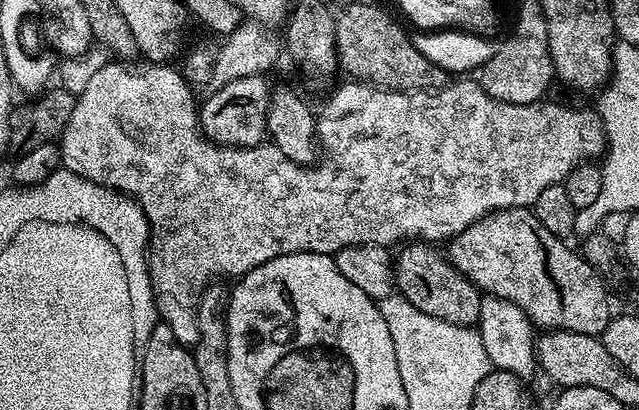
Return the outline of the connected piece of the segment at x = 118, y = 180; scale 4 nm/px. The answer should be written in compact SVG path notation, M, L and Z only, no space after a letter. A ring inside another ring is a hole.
M107 61L103 65L103 69L99 69L99 73L95 73L95 77L91 77L91 81L87 81L87 89L83 89L81 95L76 96L77 104L75 109L71 113L70 120L67 121L67 125L62 129L62 133L59 136L59 150L61 152L61 167L66 171L75 173L79 177L83 177L87 181L95 181L99 185L104 187L110 187L113 191L120 191L134 199L143 209L143 213L147 217L149 222L149 246L147 248L147 262L149 264L149 280L153 286L153 301L157 305L157 314L167 325L171 325L171 333L175 333L175 337L179 337L179 341L184 347L190 349L197 346L199 341L199 325L197 324L197 310L201 304L201 298L205 293L206 287L210 283L220 280L221 275L233 275L232 277L240 277L251 269L255 269L259 265L263 265L267 261L271 261L275 257L283 257L284 255L290 255L296 251L314 251L320 255L333 255L336 252L341 251L345 247L350 247L351 245L363 245L364 243L370 243L371 245L379 245L380 247L392 248L393 243L396 245L404 244L406 241L438 241L437 239L442 239L442 241L447 241L453 236L463 233L463 229L467 229L473 223L478 223L484 215L491 215L494 211L506 211L512 207L528 207L532 208L533 202L539 197L539 193L543 193L543 189L550 187L552 183L564 184L565 178L571 173L571 169L575 169L580 163L587 163L590 161L597 161L604 156L605 153L605 130L601 124L601 117L597 114L596 110L590 109L589 111L585 107L564 107L561 103L549 103L550 101L542 101L539 103L528 103L527 105L511 105L507 101L499 101L495 97L491 97L484 89L481 88L480 82L474 81L471 78L465 77L460 81L462 83L454 83L454 81L449 81L444 87L440 87L437 90L426 90L426 91L393 91L387 88L373 86L369 82L362 81L346 81L333 96L325 103L325 108L319 111L317 115L317 137L319 140L319 147L323 154L320 156L319 162L316 165L302 165L291 161L287 157L283 157L283 153L274 147L272 142L266 141L261 144L260 147L223 147L220 143L212 143L208 137L201 132L201 124L199 122L199 103L198 100L193 100L194 88L185 79L184 74L180 70L177 71L173 68L173 65L166 65L164 63L150 63L148 61L138 62L136 65L130 65L125 61ZM397 191L402 191L405 194L405 199L409 203L413 203L413 212L410 215L393 215L393 202L397 199Z

